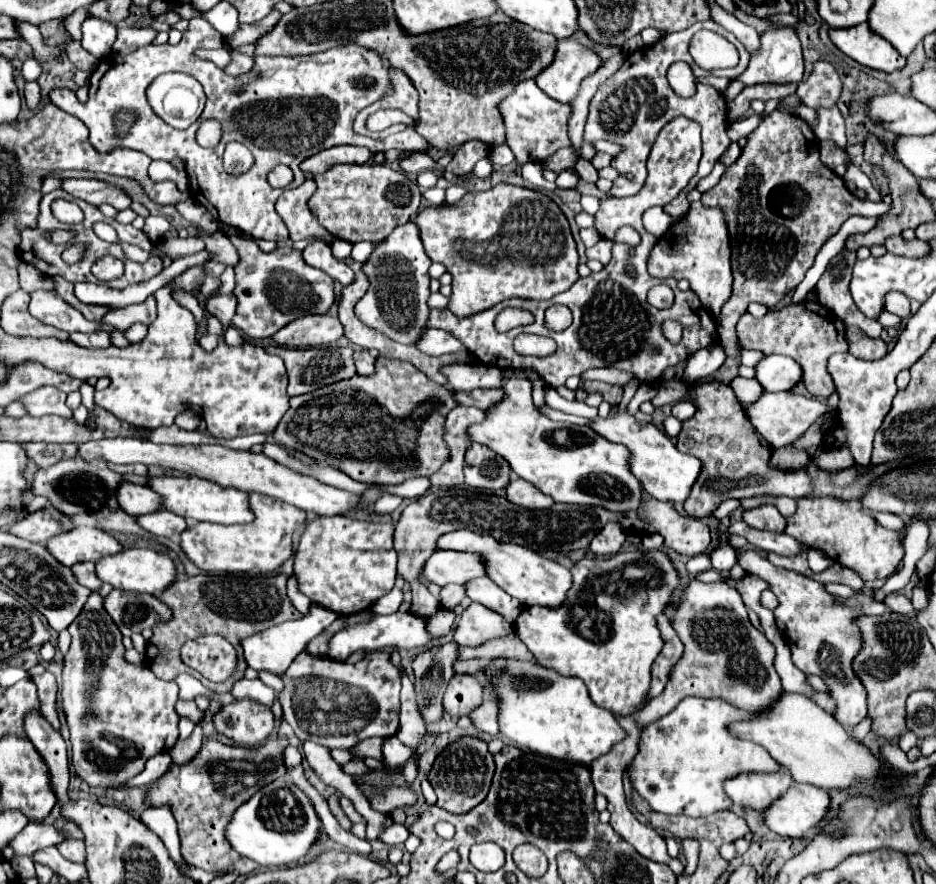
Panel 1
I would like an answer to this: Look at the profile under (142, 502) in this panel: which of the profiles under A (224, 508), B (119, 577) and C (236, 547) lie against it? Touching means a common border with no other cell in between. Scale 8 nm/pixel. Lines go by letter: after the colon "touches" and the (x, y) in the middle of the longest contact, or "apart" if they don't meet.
A: touches (157, 492)
B: apart
C: apart

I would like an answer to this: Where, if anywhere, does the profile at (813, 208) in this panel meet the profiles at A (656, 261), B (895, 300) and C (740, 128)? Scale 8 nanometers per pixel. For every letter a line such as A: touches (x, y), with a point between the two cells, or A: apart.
A: touches (730, 250)
B: apart
C: touches (755, 128)

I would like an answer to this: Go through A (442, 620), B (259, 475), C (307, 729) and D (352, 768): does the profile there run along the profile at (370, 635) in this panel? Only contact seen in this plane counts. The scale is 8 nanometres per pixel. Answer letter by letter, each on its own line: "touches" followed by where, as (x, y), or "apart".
A: touches (430, 632)
B: apart
C: touches (378, 650)
D: apart

